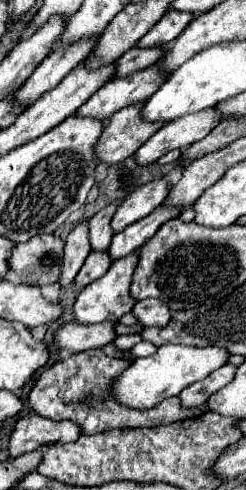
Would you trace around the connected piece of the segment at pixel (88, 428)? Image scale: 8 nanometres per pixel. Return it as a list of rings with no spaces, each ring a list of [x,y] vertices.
[[[114,345],[70,355],[68,359],[58,361],[40,373],[40,377],[36,379],[28,395],[30,409],[36,415],[48,417],[54,421],[70,419],[78,423],[78,427],[82,427],[84,435],[94,435],[94,433],[116,429],[116,427],[158,427],[158,425],[168,425],[174,421],[184,421],[188,417],[208,411],[206,405],[202,405],[202,409],[196,409],[196,411],[194,409],[186,411],[180,407],[178,397],[164,399],[162,403],[146,411],[136,411],[136,409],[128,409],[128,407],[114,403],[112,399],[108,399],[108,385],[126,367],[130,367],[132,361],[134,357],[130,355],[130,351],[118,351]]]

